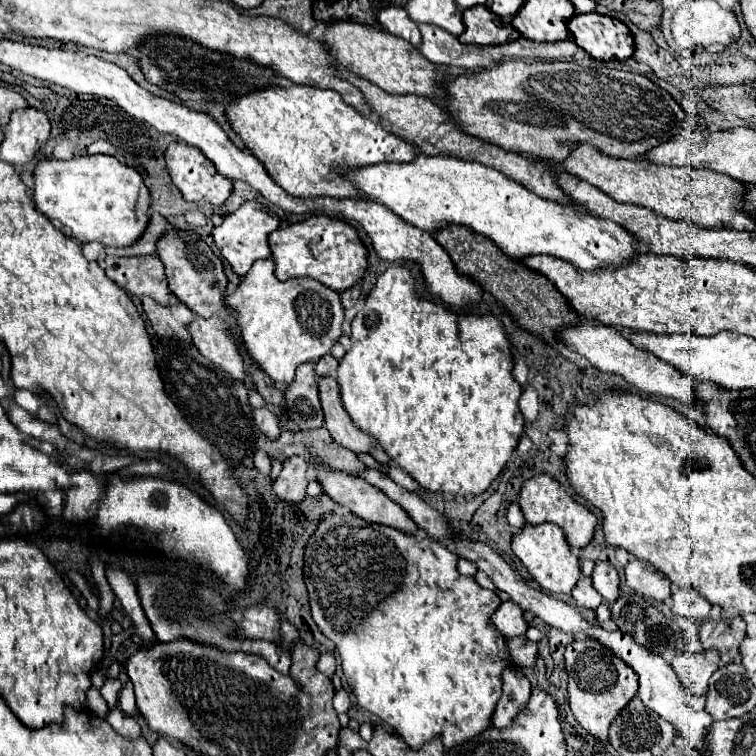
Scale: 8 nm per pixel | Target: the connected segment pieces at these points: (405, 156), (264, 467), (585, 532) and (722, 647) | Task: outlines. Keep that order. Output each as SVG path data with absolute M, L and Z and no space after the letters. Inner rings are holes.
M307 84L291 86L269 86L267 90L255 90L243 94L225 106L225 116L233 132L243 140L245 148L263 162L265 170L275 182L289 194L299 198L331 196L331 198L357 198L355 186L343 178L343 170L353 166L377 164L377 162L411 162L415 158L413 148L403 138L397 138L385 130L377 120L361 116L335 90L313 88Z
M257 450L257 452L255 452L255 456L253 456L253 460L255 460L255 468L257 468L263 476L269 476L269 474L271 474L271 462L269 462L267 452Z
M537 474L533 476L531 480L527 480L521 488L521 494L519 494L519 506L525 514L525 520L529 524L541 524L541 522L553 522L557 526L563 528L565 532L565 538L567 542L573 546L573 548L583 548L591 542L593 538L593 532L595 532L595 526L597 526L597 516L585 508L583 504L579 504L577 500L573 500L565 490L563 486L559 484L559 480L551 478L551 474Z
M743 618L713 622L707 620L699 626L701 646L719 650L721 662L731 664L739 656L739 644L745 638L745 622Z

